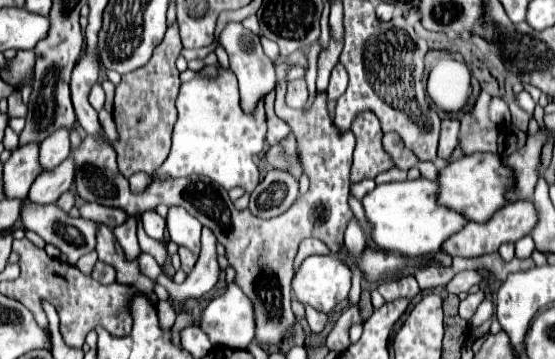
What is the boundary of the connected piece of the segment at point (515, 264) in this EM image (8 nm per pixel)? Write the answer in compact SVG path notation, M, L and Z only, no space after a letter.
M491 253L491 255L481 255L481 257L475 257L475 259L461 259L461 257L455 257L453 259L453 265L449 267L449 271L455 275L463 269L473 269L473 271L491 271L499 281L505 281L507 275L511 273L517 273L517 271L525 271L525 269L531 269L535 263L533 259L517 259L513 257L511 261L503 261L499 257L499 253Z

